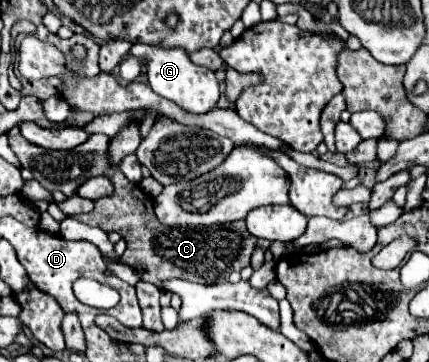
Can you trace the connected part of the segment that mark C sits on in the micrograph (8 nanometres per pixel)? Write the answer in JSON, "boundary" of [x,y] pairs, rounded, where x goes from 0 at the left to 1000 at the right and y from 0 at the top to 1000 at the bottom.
{"boundary":[[[275,461],[261,467],[256,494],[270,511],[266,539],[224,550],[210,588],[163,599],[205,622],[224,622],[252,644],[280,644],[298,677],[289,727],[308,732],[326,754],[326,771],[350,776],[364,793],[378,793],[378,782],[392,771],[434,771],[494,787],[527,771],[541,749],[564,749],[573,732],[583,732],[583,704],[601,682],[601,660],[578,644],[564,605],[531,622],[490,622],[485,633],[373,622],[354,577],[354,544],[326,511],[303,506]]]}

